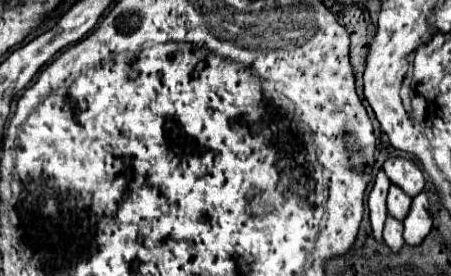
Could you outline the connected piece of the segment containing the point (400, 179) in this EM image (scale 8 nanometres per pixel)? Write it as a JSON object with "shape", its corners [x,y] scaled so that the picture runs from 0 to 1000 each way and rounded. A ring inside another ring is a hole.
{"shape":[[[874,565],[851,587],[851,623],[860,630],[865,659],[887,674],[900,703],[922,710],[940,681],[940,638],[936,616],[918,580],[905,580],[896,565]]]}

